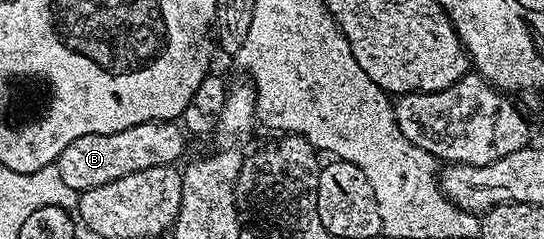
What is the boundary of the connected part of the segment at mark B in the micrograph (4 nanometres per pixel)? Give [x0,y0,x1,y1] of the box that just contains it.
[54,121,186,192]

